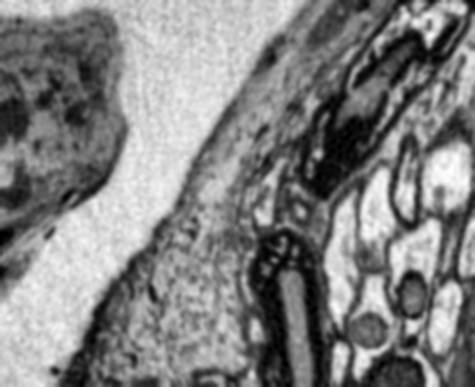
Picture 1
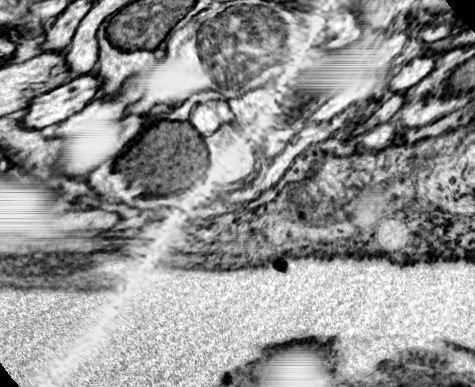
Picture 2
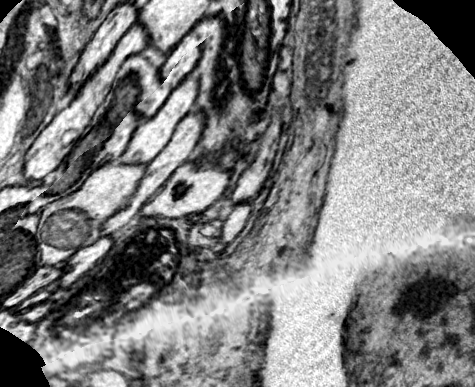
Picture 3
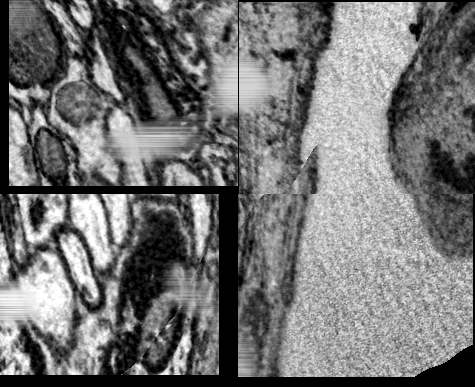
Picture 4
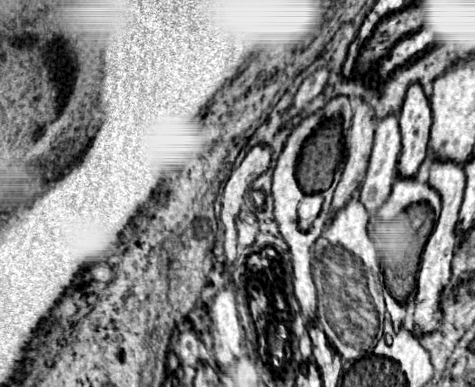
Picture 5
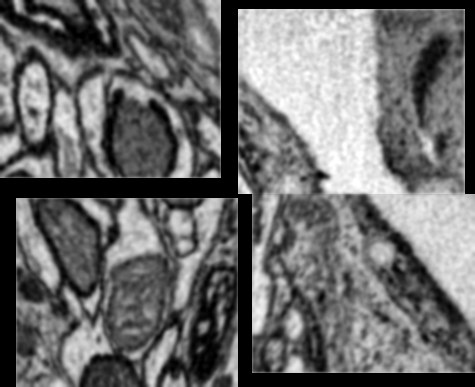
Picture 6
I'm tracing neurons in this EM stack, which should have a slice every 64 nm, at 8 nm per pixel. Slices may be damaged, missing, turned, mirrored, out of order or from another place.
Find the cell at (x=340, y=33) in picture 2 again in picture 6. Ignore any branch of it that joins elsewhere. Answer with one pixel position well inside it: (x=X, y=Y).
(x=172, y=386)

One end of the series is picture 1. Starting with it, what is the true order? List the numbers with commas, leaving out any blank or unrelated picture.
1, 4, 3, 5, 6, 2

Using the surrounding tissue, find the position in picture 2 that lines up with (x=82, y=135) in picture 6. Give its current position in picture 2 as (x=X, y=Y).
(x=126, y=117)

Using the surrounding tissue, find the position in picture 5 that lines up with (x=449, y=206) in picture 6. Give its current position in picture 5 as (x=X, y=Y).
(x=37, y=223)

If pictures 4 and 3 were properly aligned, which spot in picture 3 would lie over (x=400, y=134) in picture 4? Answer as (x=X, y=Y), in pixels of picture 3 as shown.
(x=357, y=310)

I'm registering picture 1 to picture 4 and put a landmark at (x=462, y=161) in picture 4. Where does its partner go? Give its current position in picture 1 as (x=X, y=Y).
(x=57, y=110)

